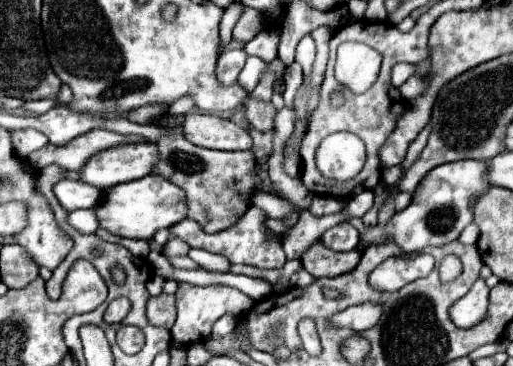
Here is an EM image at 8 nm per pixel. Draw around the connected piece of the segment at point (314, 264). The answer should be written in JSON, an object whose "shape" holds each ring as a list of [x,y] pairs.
{"shape":[[[320,241],[314,243],[302,257],[304,269],[314,277],[338,277],[354,269],[360,261],[362,253],[350,251],[350,253],[336,253],[332,249],[326,249]]]}

